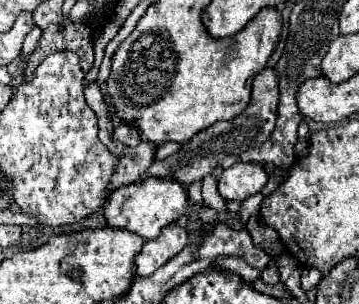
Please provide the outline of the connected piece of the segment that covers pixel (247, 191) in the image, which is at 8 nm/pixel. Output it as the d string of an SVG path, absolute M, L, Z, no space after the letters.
M236 163L230 169L224 169L218 179L218 193L226 201L244 201L246 197L258 193L266 185L266 171L262 165Z

